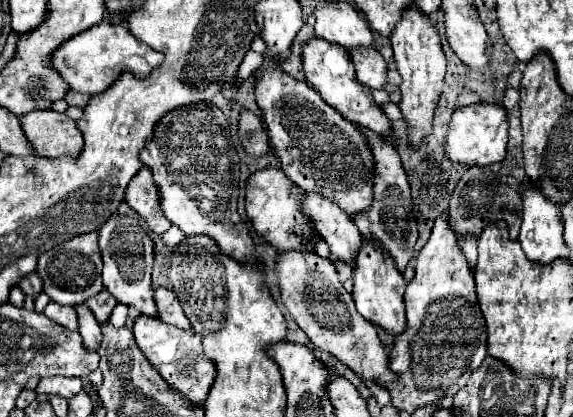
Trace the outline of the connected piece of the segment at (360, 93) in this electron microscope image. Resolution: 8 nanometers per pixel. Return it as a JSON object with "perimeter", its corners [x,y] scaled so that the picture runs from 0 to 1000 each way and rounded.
{"perimeter":[[[550,91],[529,110],[529,168],[536,182],[536,197],[564,230],[571,249],[578,249],[592,273],[599,273],[616,297],[640,307],[647,317],[658,317],[661,326],[672,326],[679,345],[689,341],[682,321],[682,288],[665,264],[665,254],[651,240],[651,225],[644,211],[634,211],[620,182],[620,158],[613,153],[613,134],[606,120],[599,120],[588,106],[578,106],[571,96]]]}

